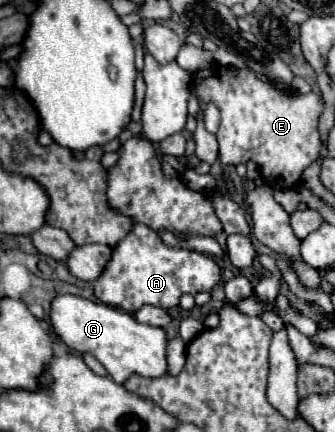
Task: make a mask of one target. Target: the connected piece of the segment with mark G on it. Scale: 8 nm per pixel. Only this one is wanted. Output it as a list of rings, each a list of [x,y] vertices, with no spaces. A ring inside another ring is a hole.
[[[59,295],[51,303],[51,323],[55,333],[71,349],[97,357],[115,383],[125,383],[131,375],[153,379],[167,373],[169,339],[165,329],[143,325],[133,317],[133,313],[75,295]]]

